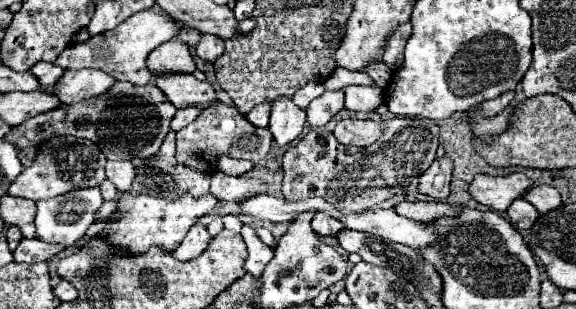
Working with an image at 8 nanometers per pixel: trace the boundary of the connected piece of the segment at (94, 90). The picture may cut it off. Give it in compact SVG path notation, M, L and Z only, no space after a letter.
M81 69L81 71L65 71L61 75L61 81L57 81L53 89L41 89L41 91L59 97L63 105L73 105L83 99L107 93L113 83L115 79L103 71Z

